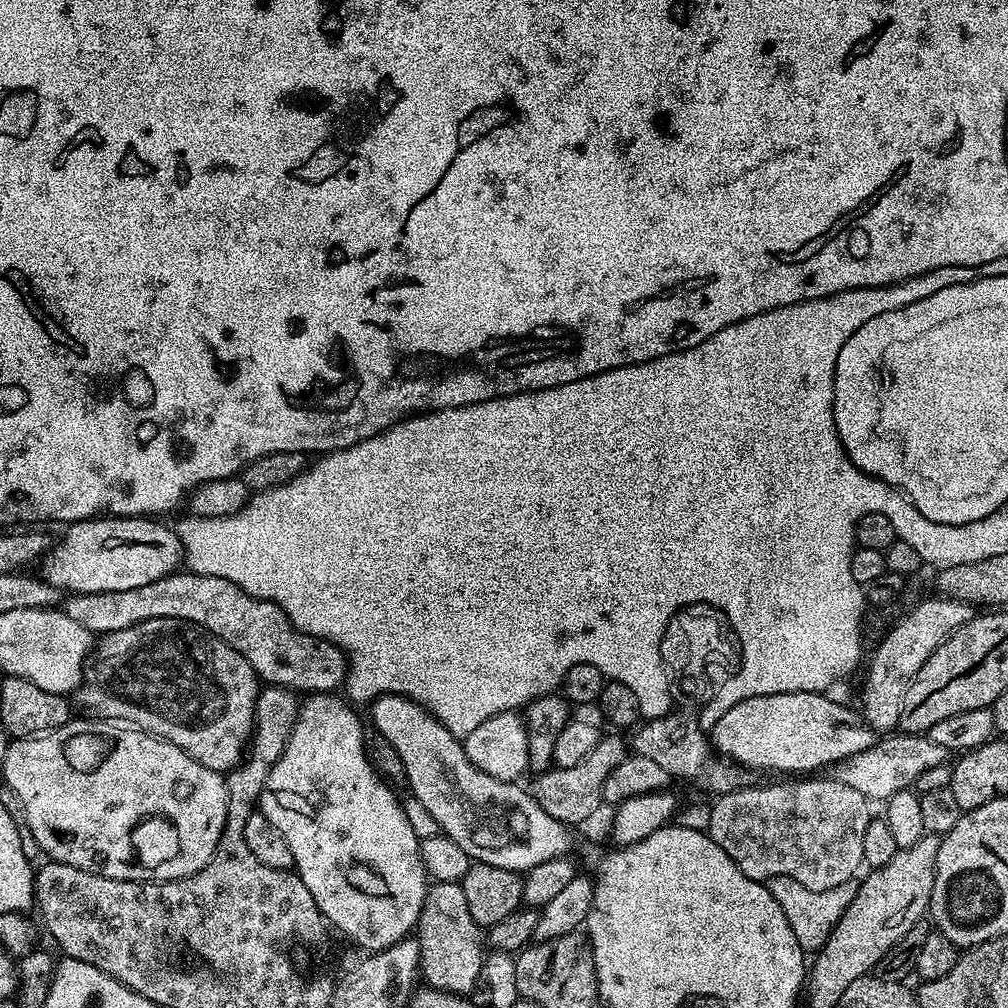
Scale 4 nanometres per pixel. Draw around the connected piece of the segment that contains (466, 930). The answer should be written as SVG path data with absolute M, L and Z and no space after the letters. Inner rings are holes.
M435 881L427 889L416 927L416 939L419 942L420 969L425 983L442 992L471 995L483 975L486 948L483 929L471 917L465 891L459 881Z

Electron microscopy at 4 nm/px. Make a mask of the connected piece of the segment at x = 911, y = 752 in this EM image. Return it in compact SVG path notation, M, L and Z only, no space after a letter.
M888 734L848 760L833 764L830 776L838 782L846 782L846 786L854 786L854 790L870 802L886 802L903 788L912 788L918 774L945 763L949 756L945 748L938 746L938 742L930 742L926 734Z

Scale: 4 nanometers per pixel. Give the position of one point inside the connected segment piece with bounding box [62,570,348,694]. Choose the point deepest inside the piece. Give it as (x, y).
(283, 656)

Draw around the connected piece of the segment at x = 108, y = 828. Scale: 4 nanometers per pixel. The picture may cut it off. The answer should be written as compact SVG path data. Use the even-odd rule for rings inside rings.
M72 718L58 730L48 732L44 736L13 739L6 750L6 762L2 765L2 772L4 772L3 783L15 794L18 802L22 802L22 810L26 814L26 822L38 842L41 853L45 857L51 858L57 864L69 864L87 872L92 872L92 864L100 864L100 860L116 860L116 856L124 856L124 852L127 851L127 849L124 849L124 844L127 843L125 833L128 831L128 828L132 827L132 824L136 823L136 820L140 819L140 816L144 816L144 812L166 812L170 816L175 816L185 847L183 855L176 862L178 868L175 871L175 875L177 877L189 876L198 870L202 870L202 866L206 866L210 862L226 822L226 802L228 799L226 798L224 776L221 773L202 766L202 762L190 758L190 754L186 754L182 749L170 742L160 740L157 736L151 736L149 732L142 732L140 729L131 726L121 726L116 722Z

